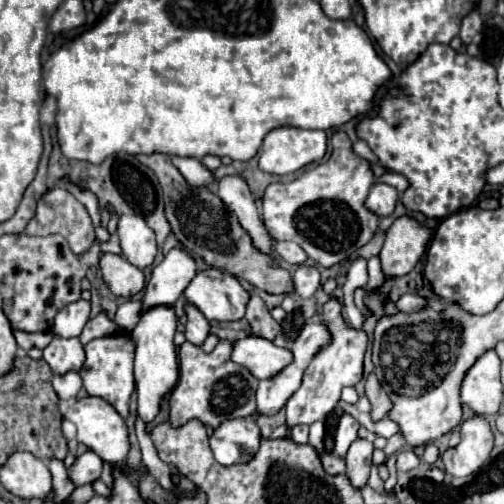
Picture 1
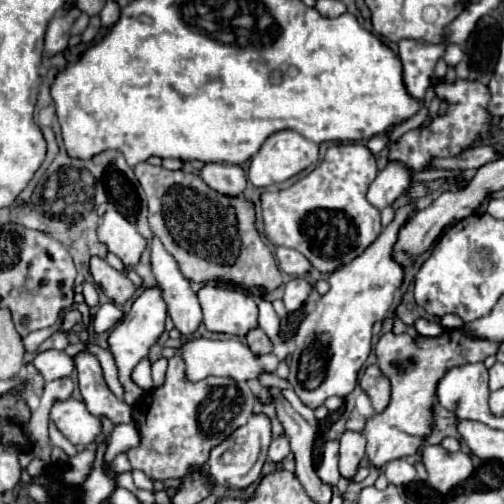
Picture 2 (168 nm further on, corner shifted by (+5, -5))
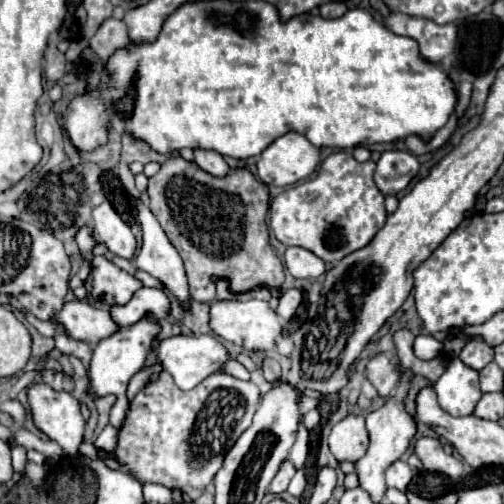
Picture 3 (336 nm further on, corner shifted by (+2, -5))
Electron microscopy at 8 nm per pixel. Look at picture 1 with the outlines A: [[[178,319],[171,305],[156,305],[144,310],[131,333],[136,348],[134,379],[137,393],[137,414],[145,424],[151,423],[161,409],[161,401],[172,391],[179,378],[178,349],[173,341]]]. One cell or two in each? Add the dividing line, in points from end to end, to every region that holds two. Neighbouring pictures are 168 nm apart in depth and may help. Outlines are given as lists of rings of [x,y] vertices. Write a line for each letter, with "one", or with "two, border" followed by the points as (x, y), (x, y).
A: one

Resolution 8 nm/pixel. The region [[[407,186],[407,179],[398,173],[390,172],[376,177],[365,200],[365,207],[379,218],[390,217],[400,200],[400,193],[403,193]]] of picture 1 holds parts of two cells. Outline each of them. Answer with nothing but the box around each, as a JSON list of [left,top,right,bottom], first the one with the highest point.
[[374,173,408,193],[365,183,399,218]]

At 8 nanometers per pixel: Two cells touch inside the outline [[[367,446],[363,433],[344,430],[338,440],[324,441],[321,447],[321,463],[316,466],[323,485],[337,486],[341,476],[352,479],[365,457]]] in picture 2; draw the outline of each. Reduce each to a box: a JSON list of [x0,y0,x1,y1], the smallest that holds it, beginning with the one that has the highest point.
[[337,430,366,480],[316,441,341,486]]

